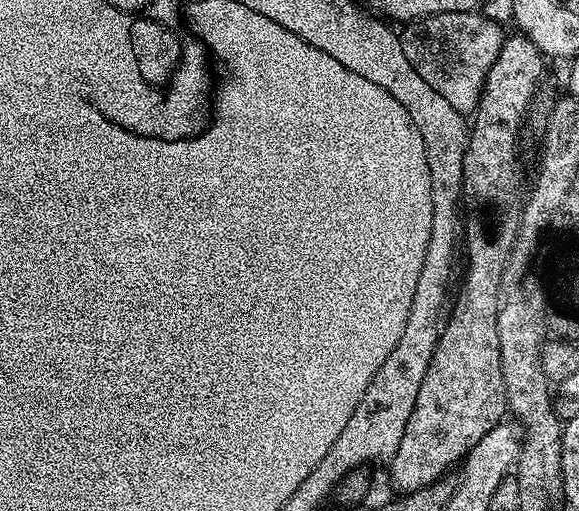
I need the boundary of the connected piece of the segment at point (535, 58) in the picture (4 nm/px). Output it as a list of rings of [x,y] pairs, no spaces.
[[[514,32],[514,35],[503,37],[502,47],[496,56],[496,60],[492,64],[492,68],[488,68],[488,76],[484,80],[484,88],[482,95],[478,98],[478,108],[472,115],[472,125],[468,130],[468,141],[465,143],[465,154],[462,160],[462,186],[461,186],[461,205],[466,205],[466,234],[464,230],[464,242],[466,238],[466,275],[462,278],[462,291],[458,294],[458,299],[453,302],[448,310],[448,317],[445,319],[444,325],[441,327],[438,335],[438,343],[432,352],[432,360],[428,364],[428,372],[424,372],[424,384],[420,384],[420,393],[416,395],[416,404],[412,408],[412,416],[408,416],[408,424],[404,436],[400,440],[400,444],[396,448],[394,457],[388,463],[390,469],[390,478],[394,481],[395,491],[409,492],[416,488],[424,488],[428,484],[432,484],[436,479],[441,478],[454,465],[461,463],[466,455],[470,453],[470,449],[476,444],[480,444],[480,440],[484,440],[484,436],[488,436],[488,432],[492,432],[492,428],[496,423],[503,421],[507,417],[508,407],[506,404],[506,389],[504,388],[504,376],[500,368],[500,336],[496,328],[496,316],[498,315],[498,293],[500,292],[500,280],[502,279],[502,269],[508,260],[508,256],[512,252],[512,244],[518,235],[518,227],[521,224],[522,208],[524,203],[524,188],[522,192],[522,162],[518,159],[518,133],[522,130],[522,113],[526,110],[526,105],[534,98],[534,93],[538,90],[538,81],[542,78],[542,62],[544,63],[544,55],[540,48],[536,46],[521,32]]]

